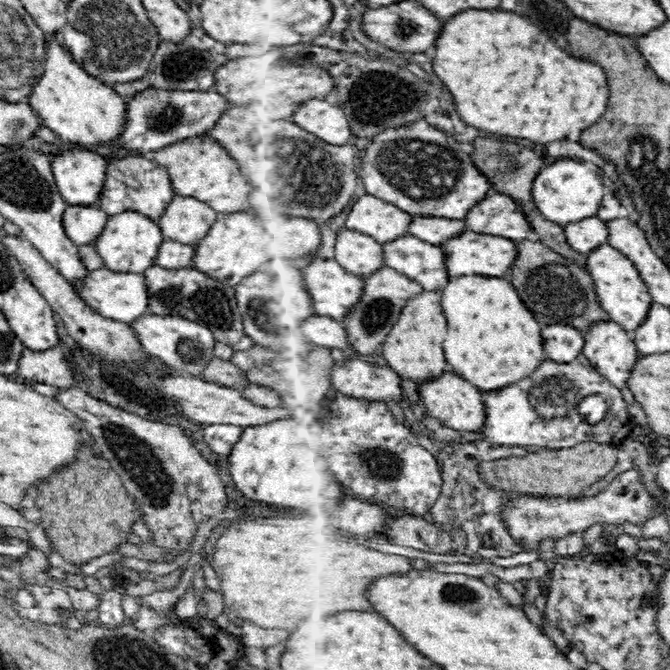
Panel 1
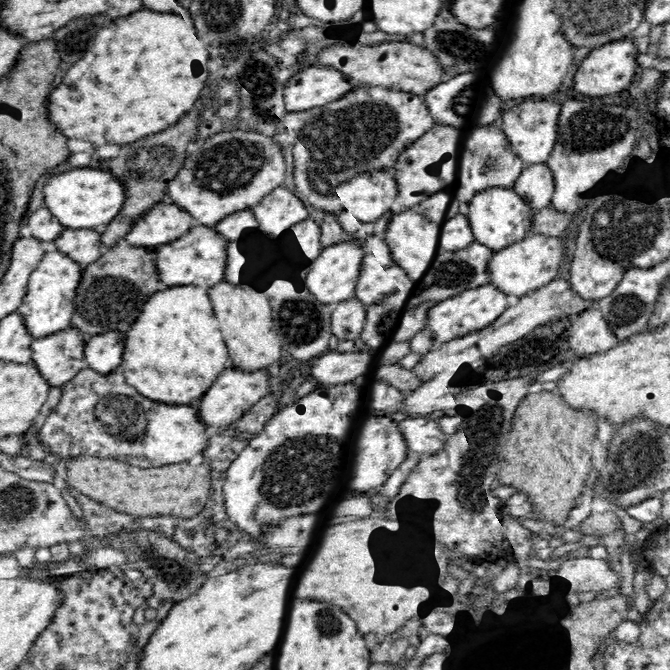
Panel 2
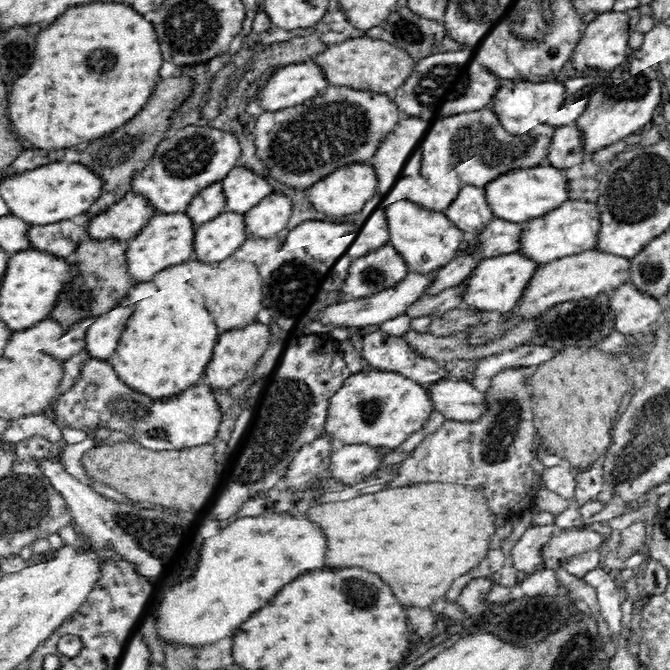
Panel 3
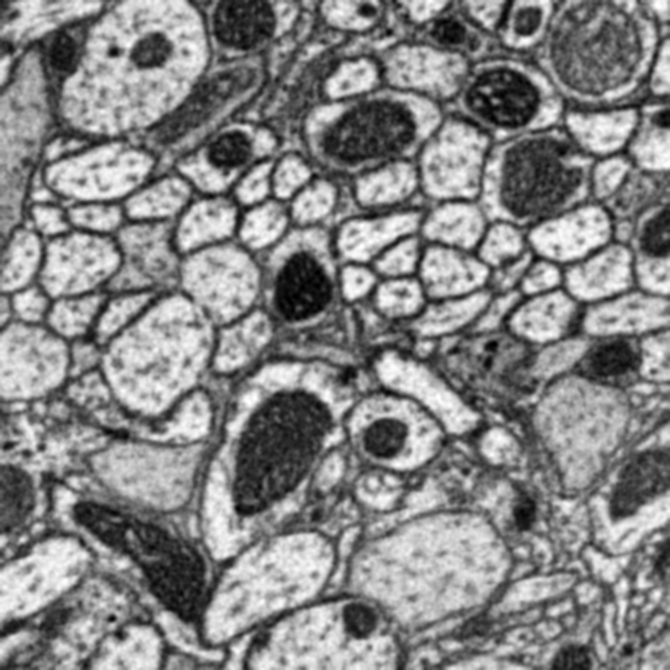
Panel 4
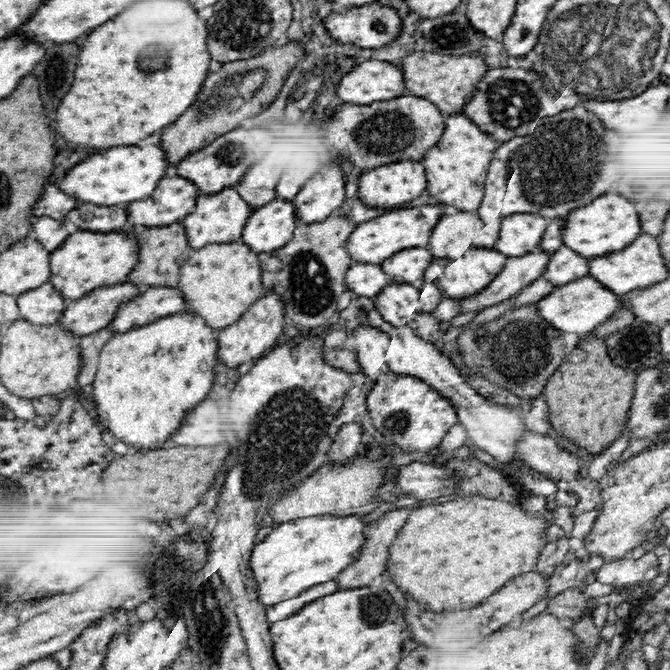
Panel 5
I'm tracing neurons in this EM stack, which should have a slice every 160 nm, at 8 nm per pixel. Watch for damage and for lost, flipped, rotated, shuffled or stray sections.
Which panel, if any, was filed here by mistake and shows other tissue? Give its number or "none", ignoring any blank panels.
none

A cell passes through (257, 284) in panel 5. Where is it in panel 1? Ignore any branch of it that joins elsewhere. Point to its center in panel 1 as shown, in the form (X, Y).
(413, 349)

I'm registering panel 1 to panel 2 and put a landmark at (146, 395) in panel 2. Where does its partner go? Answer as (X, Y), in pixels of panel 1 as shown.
(517, 384)

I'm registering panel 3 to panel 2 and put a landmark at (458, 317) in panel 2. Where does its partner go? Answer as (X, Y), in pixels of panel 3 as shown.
(465, 295)

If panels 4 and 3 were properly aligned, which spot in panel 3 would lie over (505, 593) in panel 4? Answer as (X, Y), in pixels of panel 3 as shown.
(516, 556)

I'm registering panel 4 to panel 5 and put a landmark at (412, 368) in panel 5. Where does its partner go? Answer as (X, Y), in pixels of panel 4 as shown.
(406, 377)

